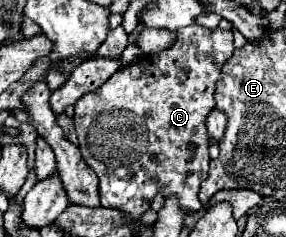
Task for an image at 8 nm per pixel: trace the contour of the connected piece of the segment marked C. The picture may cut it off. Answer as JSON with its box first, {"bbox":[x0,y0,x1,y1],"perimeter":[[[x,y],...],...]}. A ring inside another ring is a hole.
{"bbox":[73,25,235,221],"perimeter":[[[189,25],[189,27],[183,27],[179,33],[177,33],[177,41],[161,51],[161,53],[155,53],[155,55],[145,55],[145,59],[141,63],[133,63],[133,65],[125,65],[121,67],[117,73],[113,73],[97,91],[91,91],[87,95],[83,95],[77,103],[75,103],[75,115],[73,115],[73,123],[75,123],[75,129],[77,129],[77,137],[79,137],[79,149],[81,149],[81,155],[85,159],[85,163],[97,173],[99,177],[99,197],[101,197],[101,207],[109,207],[109,209],[117,209],[123,213],[123,217],[131,219],[131,221],[139,221],[143,217],[143,213],[151,207],[157,191],[163,193],[163,197],[177,197],[179,199],[179,209],[183,209],[185,213],[197,213],[199,209],[203,209],[197,193],[199,193],[199,187],[201,187],[201,181],[207,179],[207,171],[209,171],[209,135],[207,135],[207,127],[205,127],[205,119],[209,115],[211,109],[215,109],[215,83],[219,79],[219,73],[221,73],[221,67],[223,63],[233,55],[235,47],[233,47],[233,31],[221,31],[219,27],[217,29],[207,29],[207,27],[201,27],[201,25]]]}

